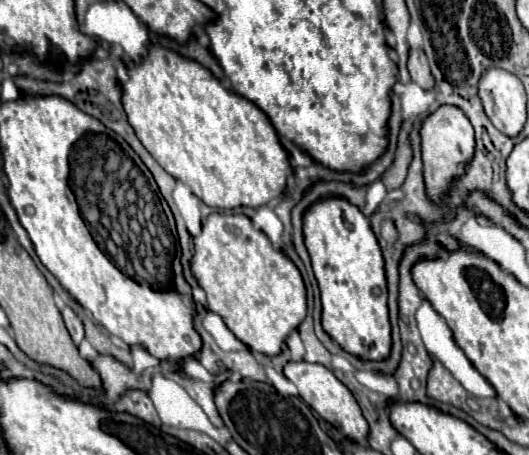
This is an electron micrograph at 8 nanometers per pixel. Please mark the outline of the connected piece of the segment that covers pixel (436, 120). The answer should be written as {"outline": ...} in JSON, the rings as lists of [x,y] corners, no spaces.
{"outline":[[[442,104],[436,112],[424,118],[420,126],[422,138],[422,160],[424,160],[424,178],[428,186],[428,196],[434,202],[440,202],[446,196],[448,182],[460,174],[474,154],[474,130],[466,114],[458,106]]]}

